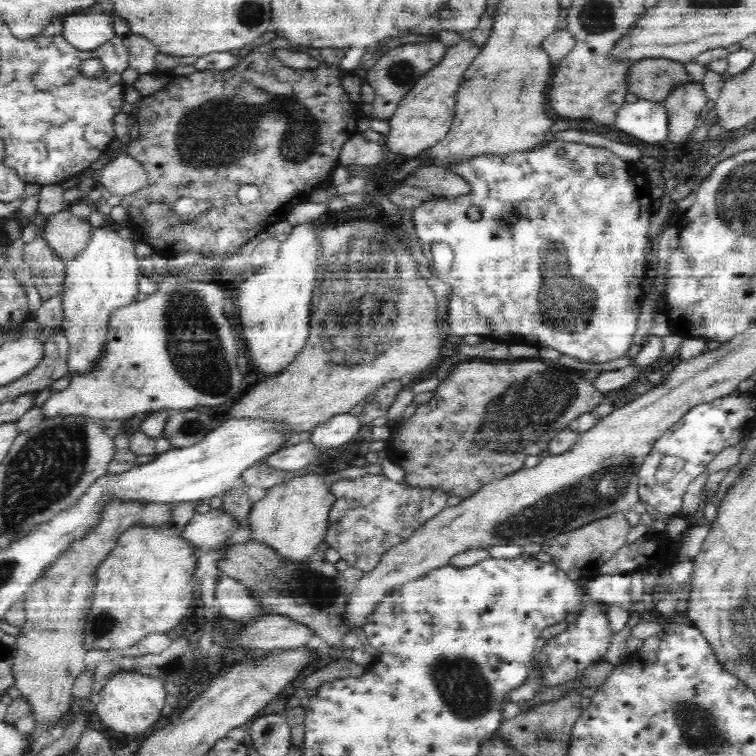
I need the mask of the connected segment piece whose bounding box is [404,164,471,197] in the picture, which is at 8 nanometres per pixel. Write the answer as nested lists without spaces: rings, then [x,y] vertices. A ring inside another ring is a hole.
[[[423,164],[416,171],[410,173],[404,182],[416,188],[426,188],[436,194],[457,197],[468,193],[469,185],[467,182],[456,176],[456,174],[440,166],[428,166]]]

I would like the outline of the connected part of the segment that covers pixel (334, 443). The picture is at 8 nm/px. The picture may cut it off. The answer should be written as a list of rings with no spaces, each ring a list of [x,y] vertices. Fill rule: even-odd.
[[[350,411],[335,414],[311,430],[310,441],[326,452],[351,441],[360,428],[362,424],[359,415],[350,414]]]

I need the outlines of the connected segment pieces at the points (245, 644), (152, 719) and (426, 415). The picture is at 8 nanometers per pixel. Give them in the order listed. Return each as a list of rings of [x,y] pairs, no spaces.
[[[264,615],[234,636],[234,644],[246,651],[295,649],[306,646],[314,631],[281,615]]]
[[[120,671],[115,675],[109,676],[109,681],[103,686],[95,699],[97,704],[96,711],[100,720],[106,726],[118,732],[124,732],[124,734],[144,734],[147,730],[160,718],[160,714],[163,711],[164,702],[166,702],[167,692],[164,689],[163,682],[154,677],[154,675],[141,674],[136,672],[126,673]]]
[[[530,358],[530,360],[496,360],[496,362],[466,362],[460,364],[458,368],[452,370],[452,374],[438,385],[434,396],[420,404],[414,412],[412,418],[402,418],[395,422],[390,439],[388,440],[389,458],[392,462],[397,463],[405,474],[405,482],[410,486],[432,487],[433,489],[440,489],[448,493],[448,496],[459,496],[462,499],[471,497],[472,494],[478,492],[484,485],[489,482],[499,480],[514,474],[524,466],[524,460],[533,455],[540,455],[543,450],[547,449],[549,442],[566,427],[569,426],[570,421],[578,418],[582,413],[590,412],[596,408],[601,402],[606,399],[606,394],[600,392],[595,386],[590,384],[588,380],[576,376],[574,372],[563,372],[560,367],[548,363],[540,358]]]

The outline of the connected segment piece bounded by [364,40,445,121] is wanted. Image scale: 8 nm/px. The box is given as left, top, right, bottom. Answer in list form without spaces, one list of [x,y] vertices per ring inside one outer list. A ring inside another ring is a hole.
[[[428,41],[421,43],[407,43],[400,47],[388,49],[376,64],[372,66],[372,70],[368,70],[368,76],[364,81],[368,83],[376,93],[373,111],[370,114],[371,119],[380,119],[382,121],[389,121],[398,109],[403,97],[416,86],[418,79],[432,66],[440,62],[445,54],[444,44],[437,41]]]

